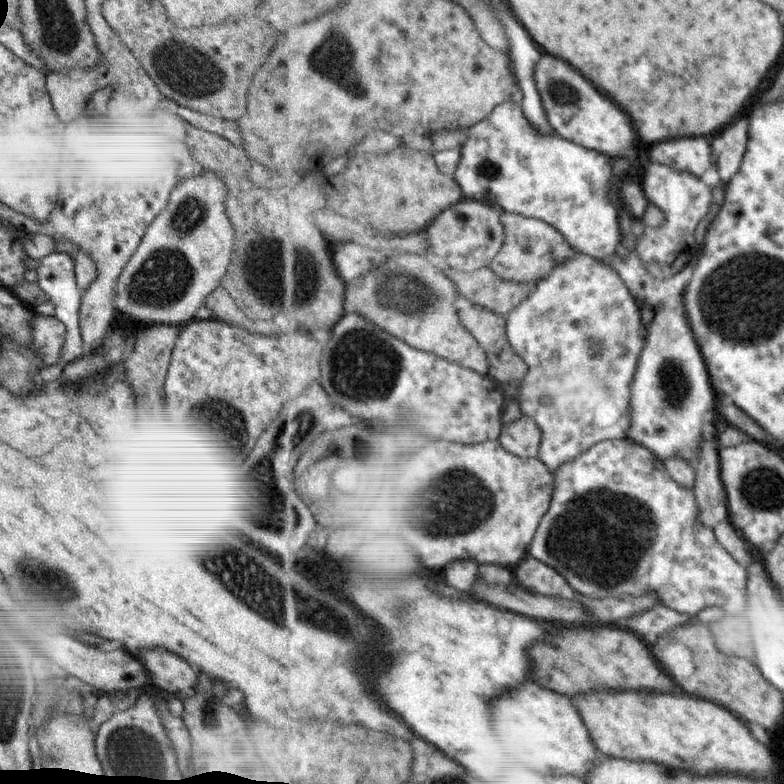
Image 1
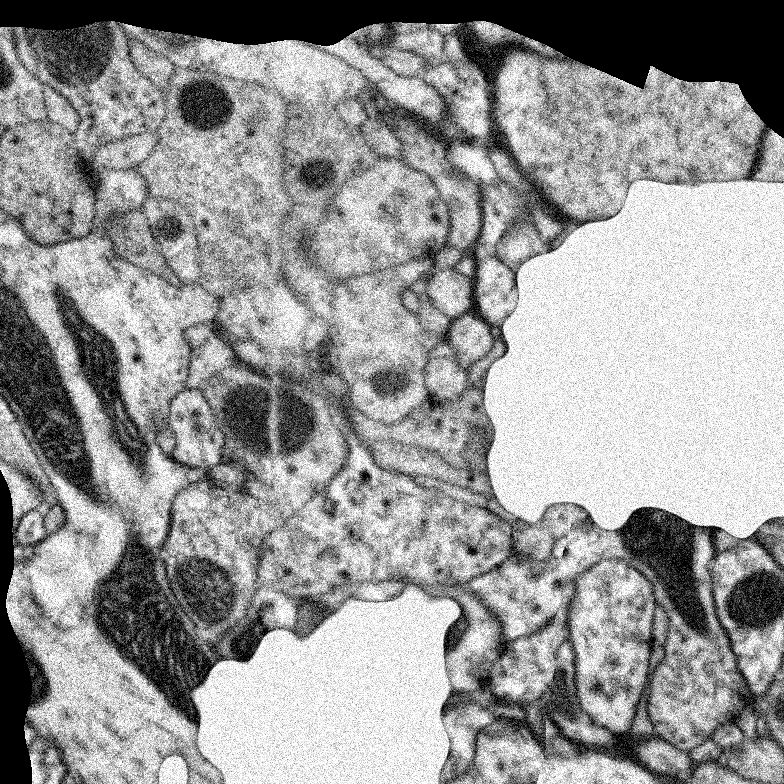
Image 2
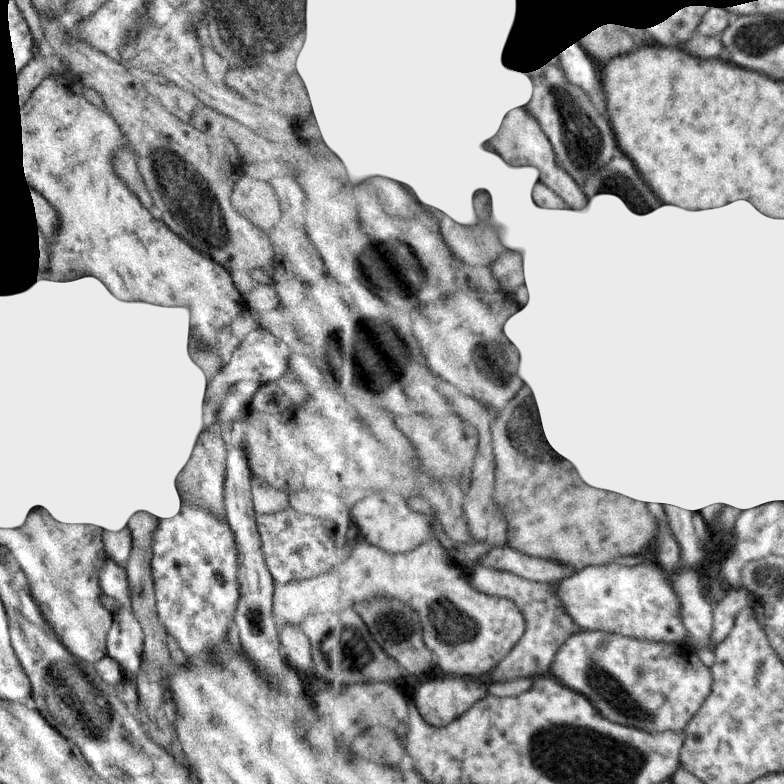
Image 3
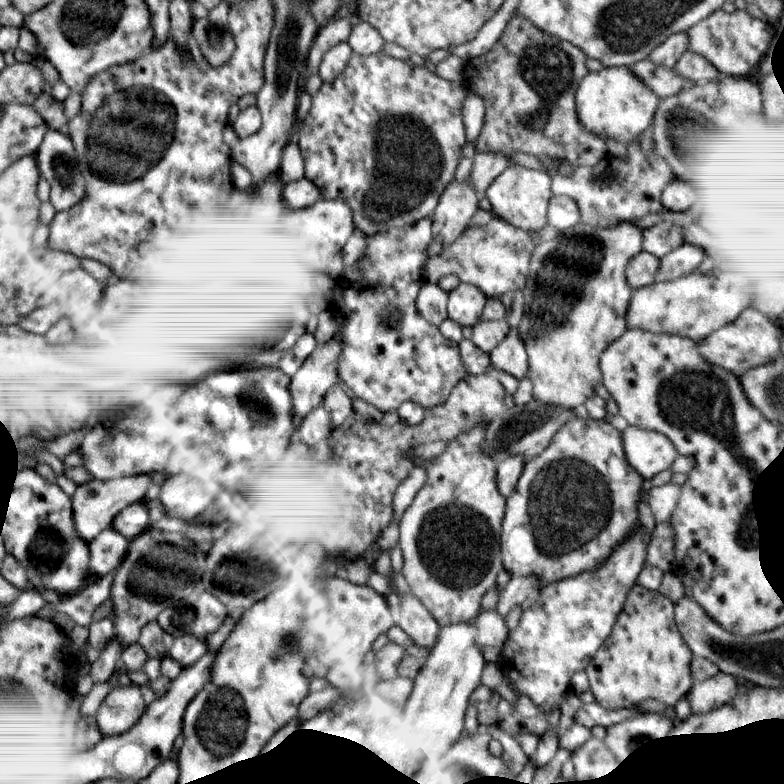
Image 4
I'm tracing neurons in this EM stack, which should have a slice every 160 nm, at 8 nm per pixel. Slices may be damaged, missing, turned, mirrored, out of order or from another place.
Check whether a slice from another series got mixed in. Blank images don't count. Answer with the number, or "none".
4

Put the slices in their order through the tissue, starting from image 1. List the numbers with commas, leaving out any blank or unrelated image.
1, 2, 3

